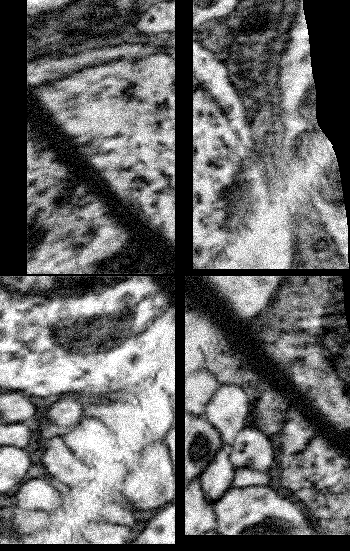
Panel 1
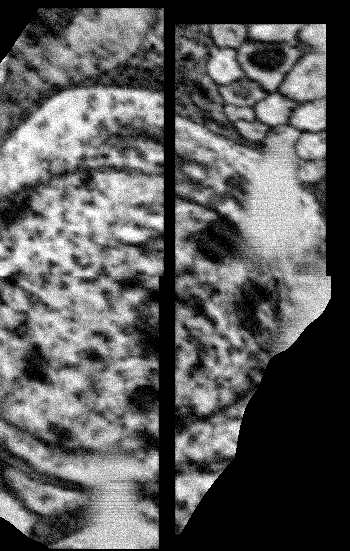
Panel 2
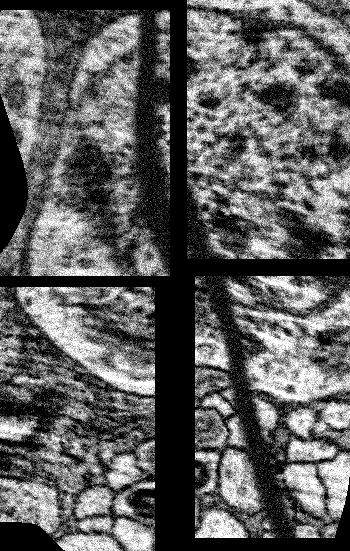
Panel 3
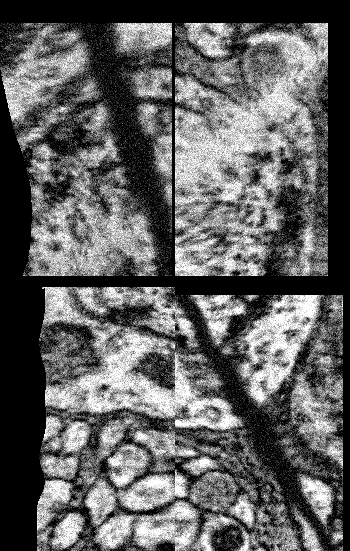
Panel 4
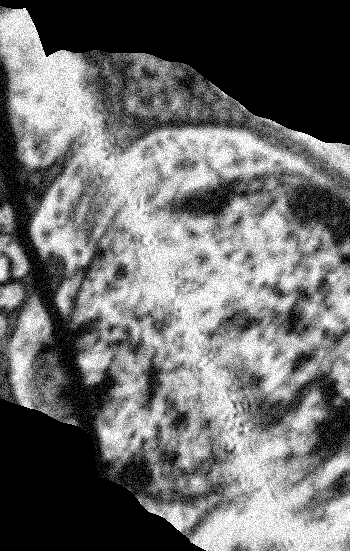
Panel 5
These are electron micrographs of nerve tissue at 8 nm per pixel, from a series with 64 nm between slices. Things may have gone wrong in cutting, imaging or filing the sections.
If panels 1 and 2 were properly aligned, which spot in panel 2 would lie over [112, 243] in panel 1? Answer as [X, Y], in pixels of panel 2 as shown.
[208, 268]

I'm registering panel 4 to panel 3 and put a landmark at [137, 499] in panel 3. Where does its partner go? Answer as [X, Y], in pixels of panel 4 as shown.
[232, 532]

